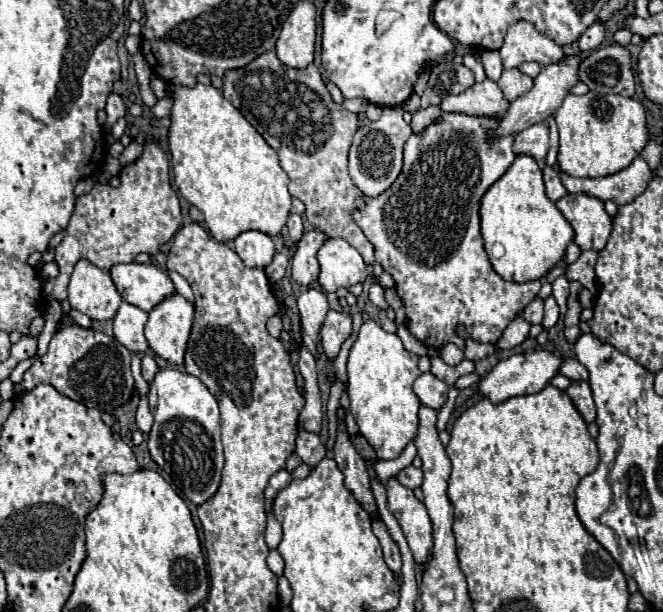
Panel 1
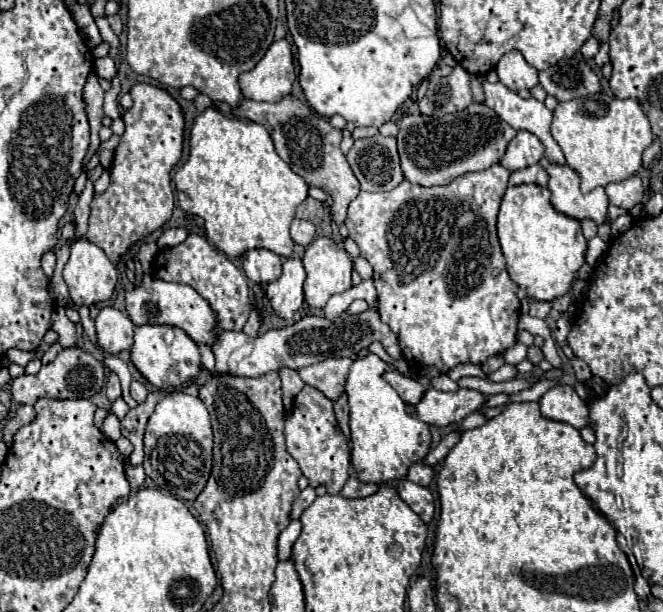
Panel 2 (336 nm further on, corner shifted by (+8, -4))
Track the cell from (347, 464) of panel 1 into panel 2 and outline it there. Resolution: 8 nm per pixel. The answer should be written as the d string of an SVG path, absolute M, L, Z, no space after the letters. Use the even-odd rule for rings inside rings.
M324 359L316 365L308 365L298 371L302 381L306 385L312 385L314 389L320 389L330 401L336 401L344 395L344 385L348 379L348 369L352 365L352 359Z

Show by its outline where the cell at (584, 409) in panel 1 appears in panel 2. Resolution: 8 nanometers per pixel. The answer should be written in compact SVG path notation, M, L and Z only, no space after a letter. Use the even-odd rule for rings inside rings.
M556 385L548 389L540 399L540 411L544 417L564 421L576 429L588 425L588 407L570 385Z

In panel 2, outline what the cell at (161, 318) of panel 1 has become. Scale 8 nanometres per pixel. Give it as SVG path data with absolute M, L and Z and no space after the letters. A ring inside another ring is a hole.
M142 325L134 331L134 345L130 349L132 363L136 369L156 387L180 385L192 379L200 371L200 353L196 343L178 327L170 325Z

